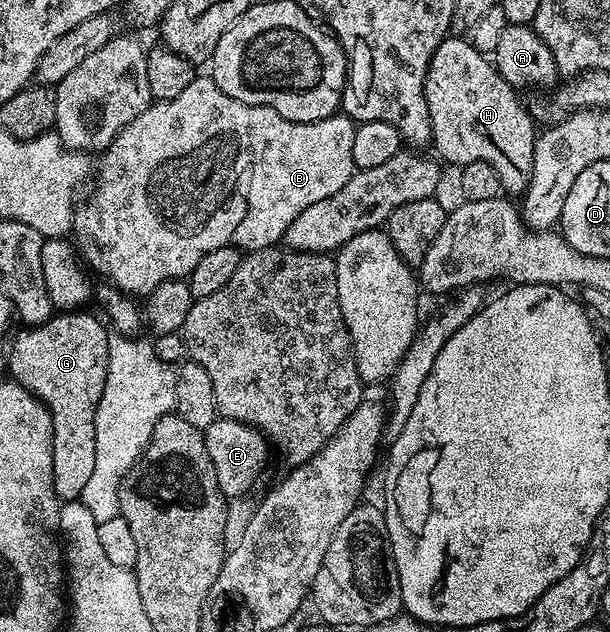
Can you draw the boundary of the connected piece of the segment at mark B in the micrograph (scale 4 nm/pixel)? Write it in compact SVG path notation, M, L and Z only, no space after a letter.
M194 77L191 85L179 93L179 97L162 99L150 103L149 107L135 121L131 121L120 131L108 147L104 148L99 162L95 167L95 183L97 179L97 188L93 191L93 196L89 200L78 206L73 213L72 238L75 240L75 246L79 252L80 258L94 272L98 271L102 275L102 280L108 281L112 286L124 291L127 295L134 297L147 297L163 281L172 279L185 279L199 265L202 257L207 257L207 253L212 253L214 249L223 249L224 247L236 247L242 252L258 251L264 247L271 247L280 244L287 233L287 225L303 213L310 205L315 205L315 201L324 201L327 197L339 193L347 181L351 181L354 173L353 157L351 149L354 148L355 129L357 123L350 119L344 113L338 113L320 119L314 123L300 123L291 121L270 107L260 107L259 105L247 105L243 101L235 101L235 97L227 97L219 85L215 85L212 77Z

